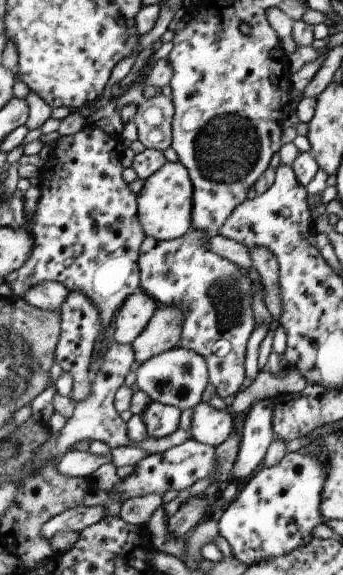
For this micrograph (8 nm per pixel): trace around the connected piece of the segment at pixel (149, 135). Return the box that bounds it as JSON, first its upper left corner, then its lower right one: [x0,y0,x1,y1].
[133,94,175,151]

